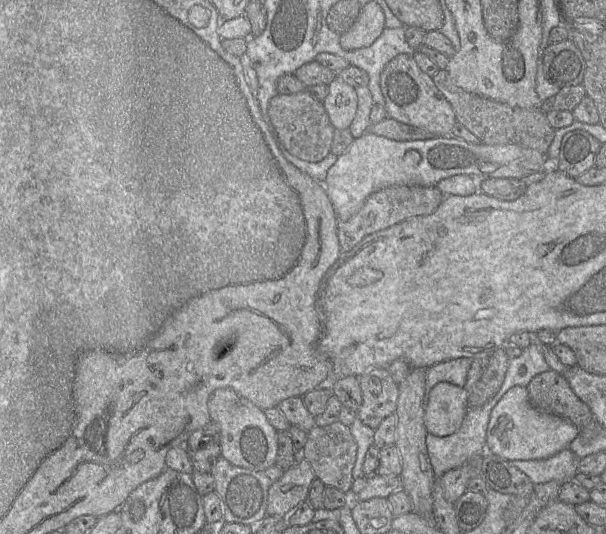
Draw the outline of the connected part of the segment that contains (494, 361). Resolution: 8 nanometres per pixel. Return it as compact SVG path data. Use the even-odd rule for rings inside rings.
M504 347L497 349L489 356L486 370L467 392L468 408L477 408L484 405L499 391L509 360Z

